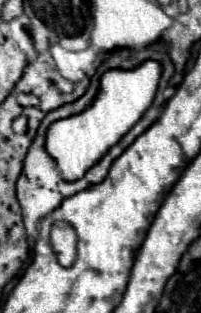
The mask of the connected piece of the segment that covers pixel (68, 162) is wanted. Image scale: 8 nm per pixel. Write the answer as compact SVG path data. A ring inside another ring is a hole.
M144 61L134 69L108 69L100 77L100 87L92 103L78 115L54 121L46 133L46 151L56 161L64 181L82 179L142 117L154 101L162 65L158 61Z

